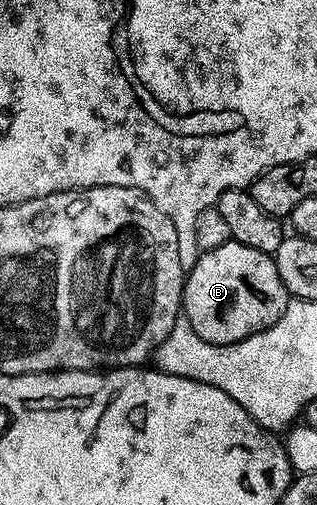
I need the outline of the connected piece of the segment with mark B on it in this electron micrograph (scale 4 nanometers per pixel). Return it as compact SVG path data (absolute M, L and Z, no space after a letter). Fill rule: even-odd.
M232 240L221 244L221 248L202 251L194 268L186 271L181 310L189 320L193 332L197 332L201 340L218 346L228 346L277 324L277 320L285 312L288 301L289 295L277 272L274 257Z

